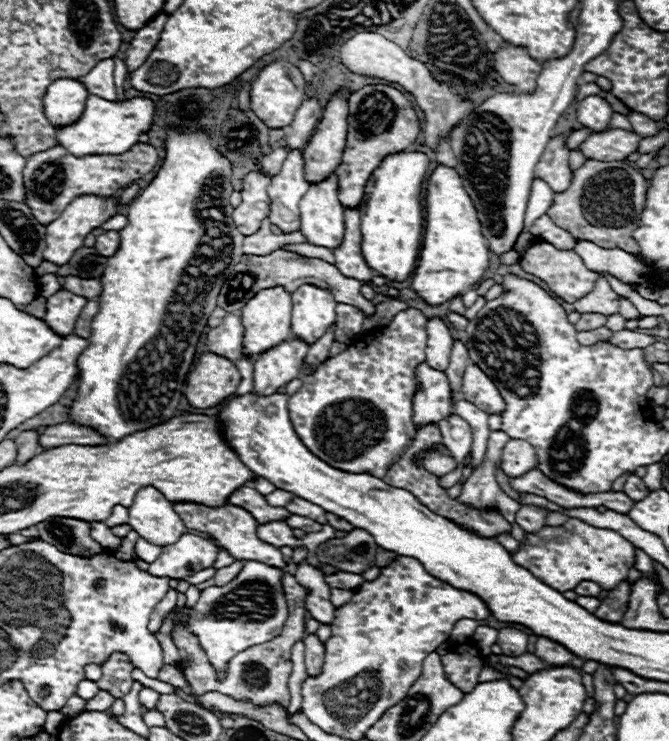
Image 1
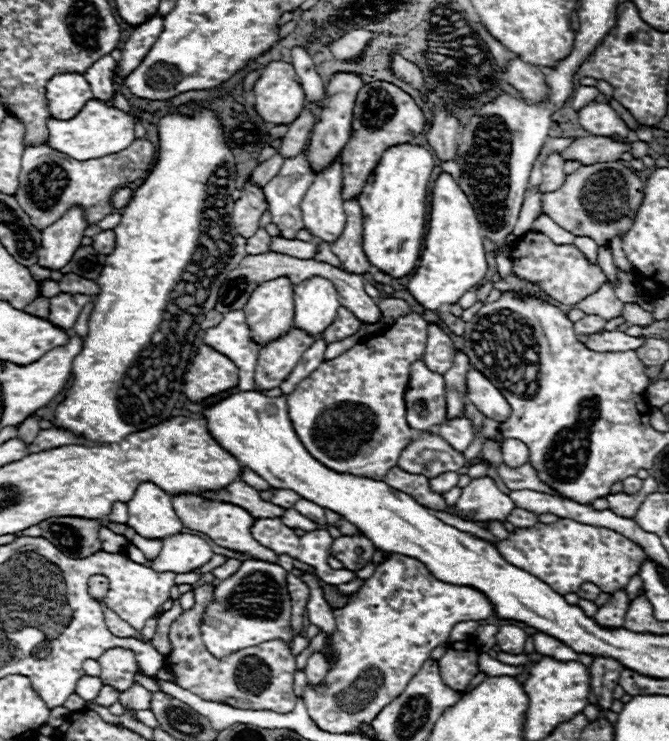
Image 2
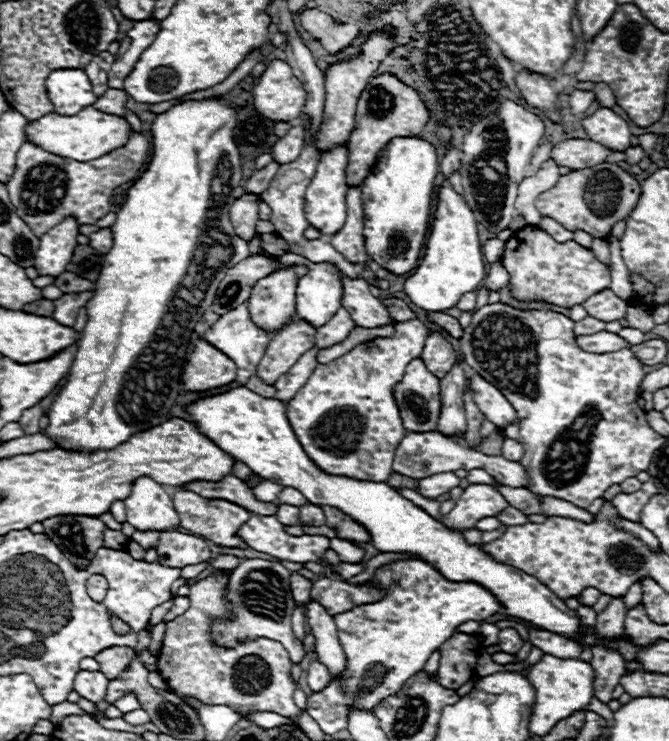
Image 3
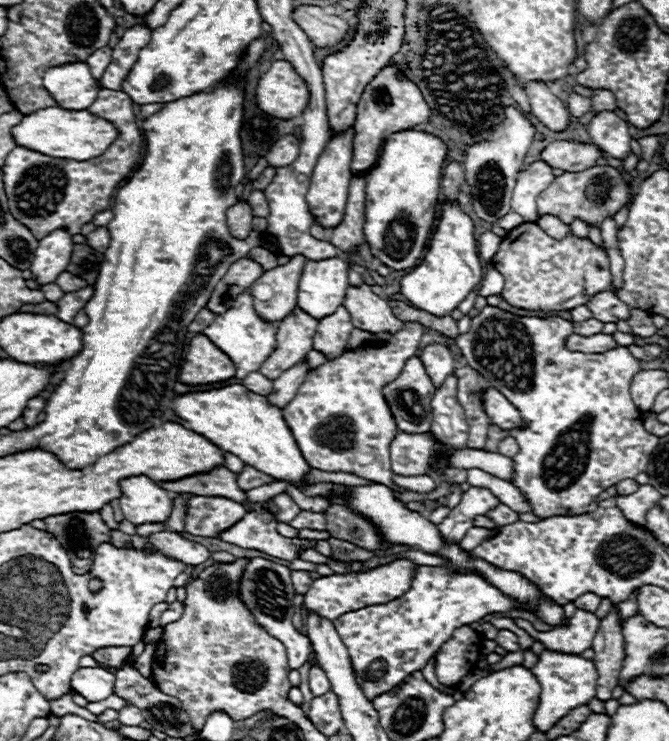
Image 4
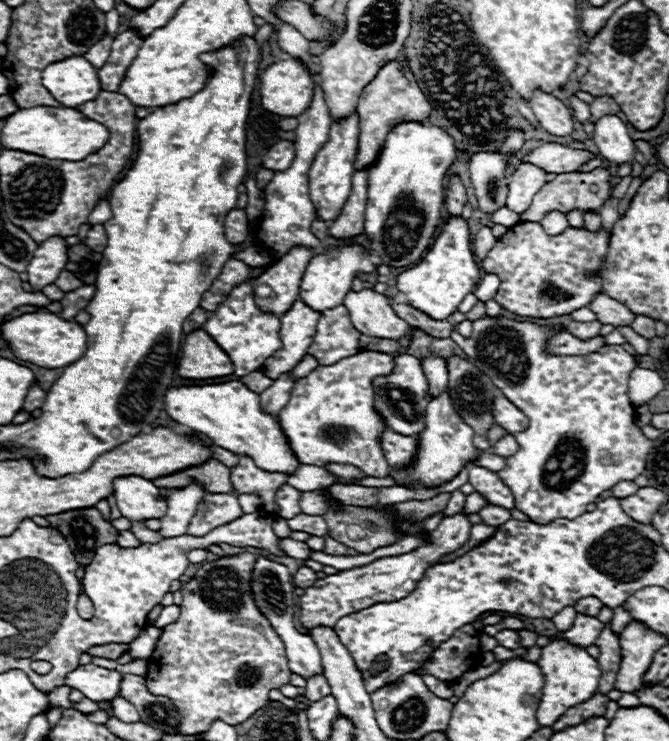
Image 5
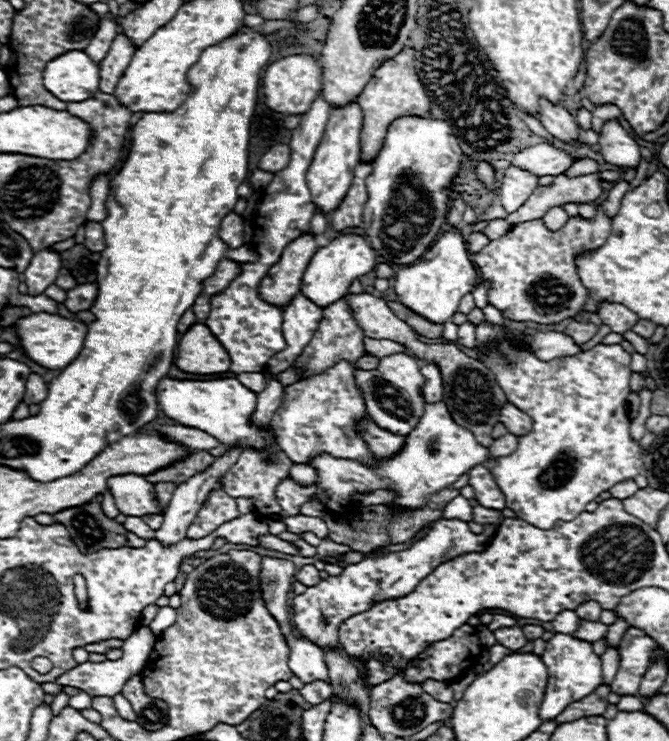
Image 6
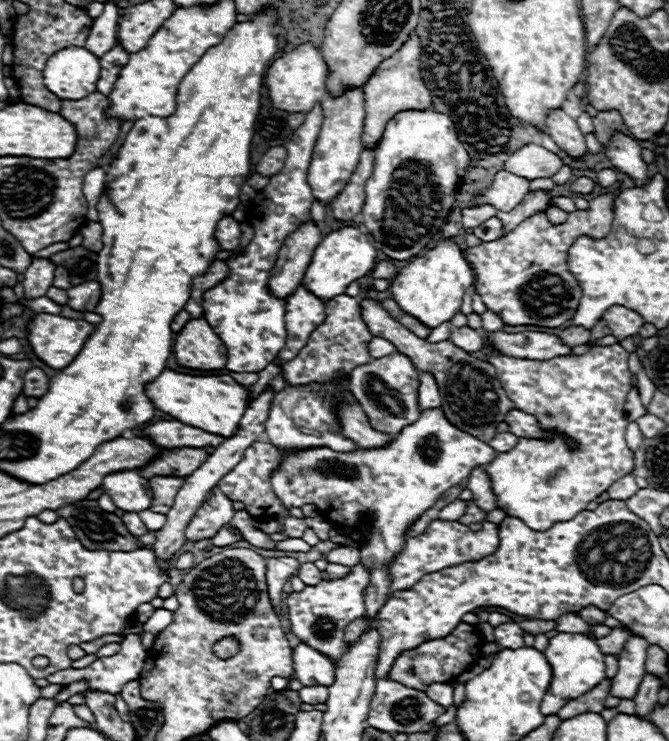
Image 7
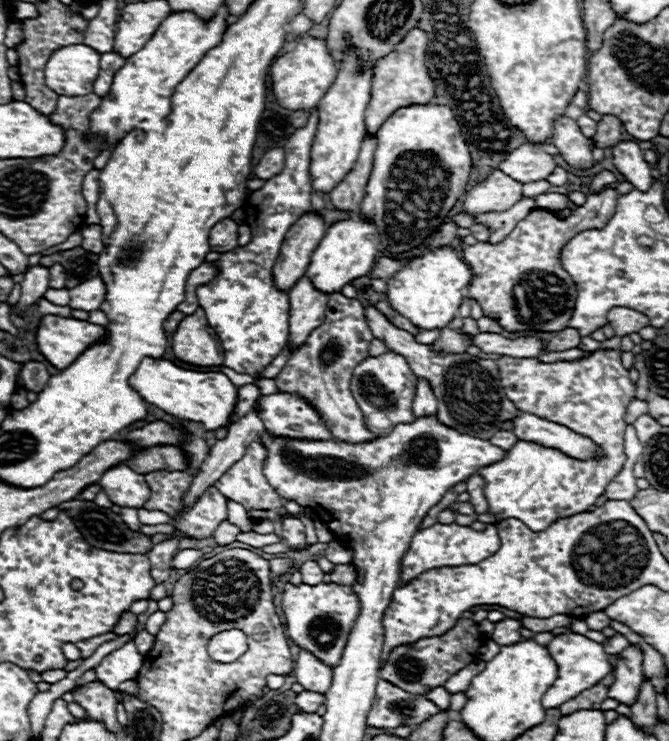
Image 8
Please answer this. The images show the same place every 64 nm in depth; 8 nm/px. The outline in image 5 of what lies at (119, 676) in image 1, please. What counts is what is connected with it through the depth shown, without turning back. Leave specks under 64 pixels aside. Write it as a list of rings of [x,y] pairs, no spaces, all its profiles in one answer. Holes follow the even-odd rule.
[[[104,644],[104,646],[94,646],[94,648],[90,648],[88,654],[90,654],[90,656],[98,656],[98,658],[116,660],[116,658],[120,658],[126,650],[128,650],[128,644]]]

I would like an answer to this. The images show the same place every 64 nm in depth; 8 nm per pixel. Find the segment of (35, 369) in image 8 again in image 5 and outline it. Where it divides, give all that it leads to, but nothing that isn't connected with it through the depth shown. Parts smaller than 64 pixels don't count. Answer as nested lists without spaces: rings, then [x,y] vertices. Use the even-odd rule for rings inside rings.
[[[32,386],[32,388],[30,388],[30,394],[26,396],[26,402],[24,402],[24,410],[26,410],[28,414],[32,414],[34,410],[42,408],[44,400],[46,400],[46,392],[44,392],[40,386]]]

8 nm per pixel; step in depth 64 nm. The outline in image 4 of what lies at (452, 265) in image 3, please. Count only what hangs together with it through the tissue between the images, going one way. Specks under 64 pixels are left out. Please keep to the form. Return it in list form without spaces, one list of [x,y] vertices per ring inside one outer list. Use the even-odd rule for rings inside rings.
[[[444,202],[436,230],[428,244],[428,252],[424,254],[422,264],[400,280],[400,292],[416,308],[430,312],[434,316],[448,316],[448,312],[458,308],[458,304],[466,298],[466,294],[478,290],[482,282],[484,268],[476,246],[478,242],[474,236],[472,218],[460,208],[458,202],[454,204]]]

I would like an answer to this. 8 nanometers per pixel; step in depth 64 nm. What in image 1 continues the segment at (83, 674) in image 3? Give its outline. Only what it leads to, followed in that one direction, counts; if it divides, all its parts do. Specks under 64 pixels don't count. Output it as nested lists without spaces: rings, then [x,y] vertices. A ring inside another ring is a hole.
[[[82,680],[82,682],[78,684],[78,696],[84,698],[84,700],[94,698],[98,692],[100,692],[100,688],[98,688],[98,684],[92,682],[92,680]]]

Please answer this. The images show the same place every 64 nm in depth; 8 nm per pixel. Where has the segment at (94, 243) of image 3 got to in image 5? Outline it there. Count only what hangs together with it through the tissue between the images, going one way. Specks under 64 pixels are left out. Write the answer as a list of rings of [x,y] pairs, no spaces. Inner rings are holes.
[[[94,224],[84,240],[84,244],[90,246],[94,252],[102,252],[106,248],[106,242],[108,242],[108,238],[106,238],[106,230],[102,224]]]

